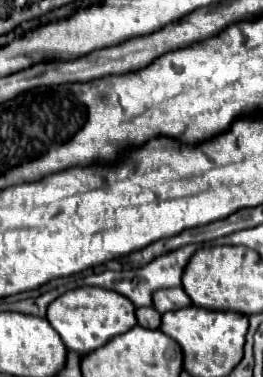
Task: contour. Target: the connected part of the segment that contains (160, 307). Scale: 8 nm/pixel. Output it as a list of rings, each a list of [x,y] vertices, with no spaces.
[[[163,288],[163,290],[153,292],[153,306],[161,314],[169,312],[169,310],[179,310],[189,304],[191,304],[191,300],[183,288]]]

